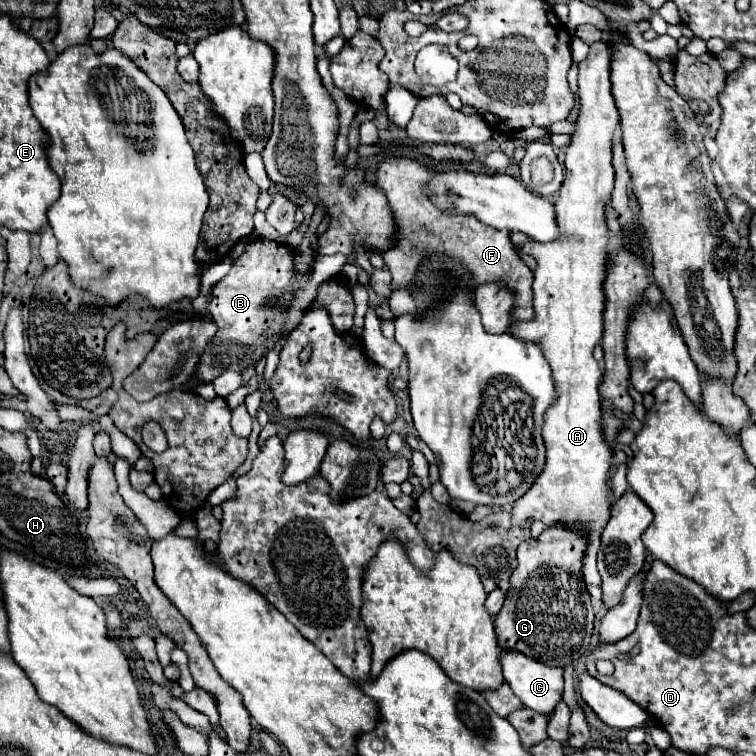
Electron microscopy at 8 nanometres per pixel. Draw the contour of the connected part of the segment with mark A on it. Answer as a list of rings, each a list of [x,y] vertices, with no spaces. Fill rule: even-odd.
[[[606,40],[594,42],[590,46],[588,58],[580,62],[580,74],[578,74],[578,96],[580,96],[580,114],[578,114],[578,126],[572,134],[572,142],[566,152],[566,178],[560,190],[560,198],[556,202],[556,214],[558,214],[558,228],[566,238],[560,238],[558,242],[534,242],[530,240],[522,252],[530,254],[538,260],[538,266],[534,270],[534,310],[536,318],[532,321],[516,321],[510,326],[510,334],[522,340],[536,340],[542,344],[546,360],[550,362],[556,390],[558,390],[558,402],[546,410],[546,422],[544,422],[544,442],[546,442],[546,466],[542,476],[534,482],[530,492],[526,492],[518,502],[514,502],[512,508],[512,522],[514,526],[524,526],[528,520],[542,520],[544,526],[552,524],[566,524],[566,526],[590,526],[590,550],[586,550],[586,566],[584,566],[584,578],[586,586],[590,590],[590,596],[594,602],[602,600],[602,578],[596,570],[596,552],[600,546],[600,532],[604,524],[610,518],[610,474],[612,474],[612,450],[602,438],[600,430],[600,396],[598,396],[598,384],[602,378],[602,370],[598,362],[592,358],[594,346],[602,338],[602,310],[604,310],[604,298],[602,298],[602,266],[606,264],[606,250],[608,244],[608,226],[604,218],[604,202],[610,196],[614,188],[614,168],[612,168],[612,134],[616,132],[620,124],[620,116],[614,104],[612,96],[612,82],[610,82],[610,62],[612,62],[612,44]]]

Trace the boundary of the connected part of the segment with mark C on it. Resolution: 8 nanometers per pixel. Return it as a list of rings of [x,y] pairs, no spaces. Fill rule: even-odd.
[[[506,648],[500,650],[500,664],[504,670],[504,680],[510,684],[510,688],[522,700],[524,706],[528,706],[540,714],[554,712],[554,706],[558,704],[558,700],[562,698],[562,692],[564,692],[564,680],[562,680],[560,668],[550,668],[542,662],[528,658],[526,654],[520,654],[518,650],[506,650]]]

